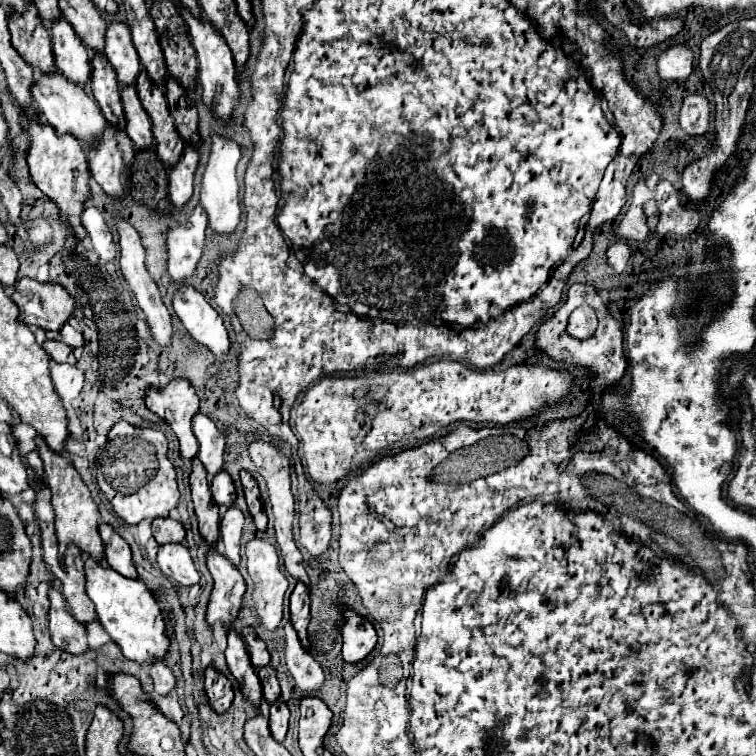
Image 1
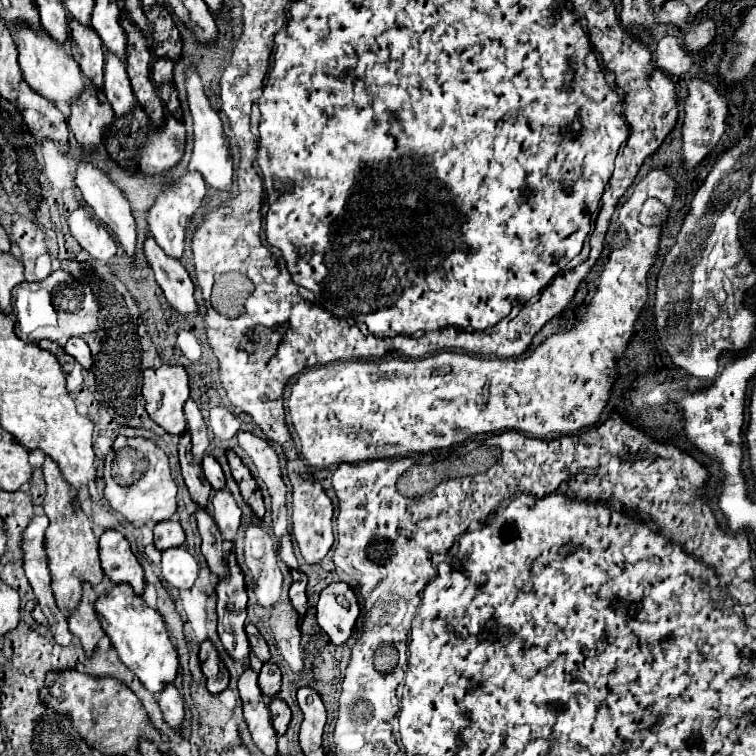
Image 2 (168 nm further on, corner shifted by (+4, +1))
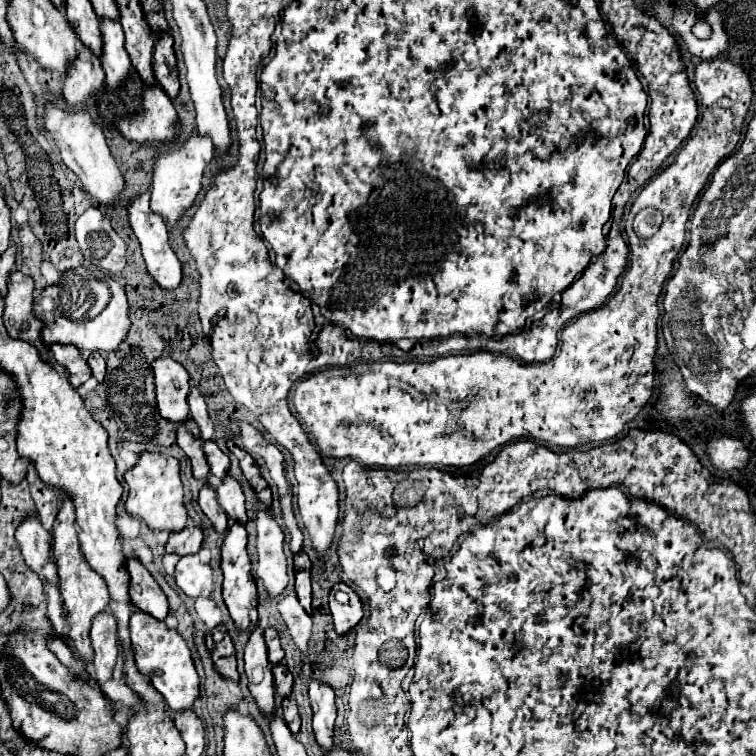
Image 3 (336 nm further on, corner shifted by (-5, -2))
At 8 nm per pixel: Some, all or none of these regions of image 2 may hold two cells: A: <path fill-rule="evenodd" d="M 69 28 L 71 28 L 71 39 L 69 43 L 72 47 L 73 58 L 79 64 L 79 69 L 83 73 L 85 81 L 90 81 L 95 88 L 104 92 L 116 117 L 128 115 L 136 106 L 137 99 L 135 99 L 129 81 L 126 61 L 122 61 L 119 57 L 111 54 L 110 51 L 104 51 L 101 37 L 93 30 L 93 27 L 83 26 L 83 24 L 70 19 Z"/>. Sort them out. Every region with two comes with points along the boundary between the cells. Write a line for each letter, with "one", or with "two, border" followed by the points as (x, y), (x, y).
A: two, border (104, 51), (103, 71), (102, 90)

